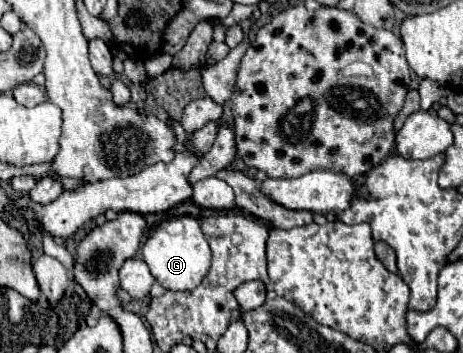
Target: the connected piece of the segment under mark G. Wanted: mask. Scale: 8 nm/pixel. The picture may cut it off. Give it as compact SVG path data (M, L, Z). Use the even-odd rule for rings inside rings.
M178 216L160 222L156 230L146 238L142 256L156 282L166 290L194 290L210 272L212 262L210 246L194 216Z

